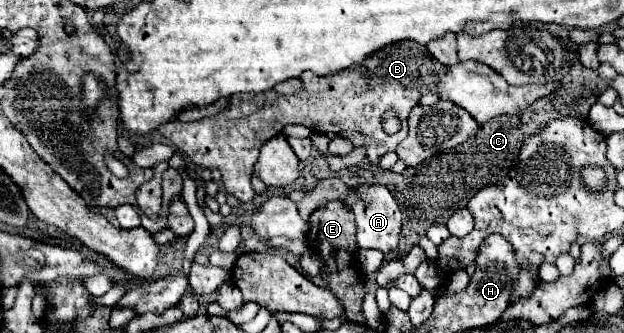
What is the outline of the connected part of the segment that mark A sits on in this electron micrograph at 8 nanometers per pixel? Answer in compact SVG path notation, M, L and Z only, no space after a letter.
M359 185L353 187L351 193L341 199L355 215L355 237L359 249L379 249L383 253L389 253L391 249L397 247L397 235L401 229L401 211L399 205L395 203L393 195L385 185Z

